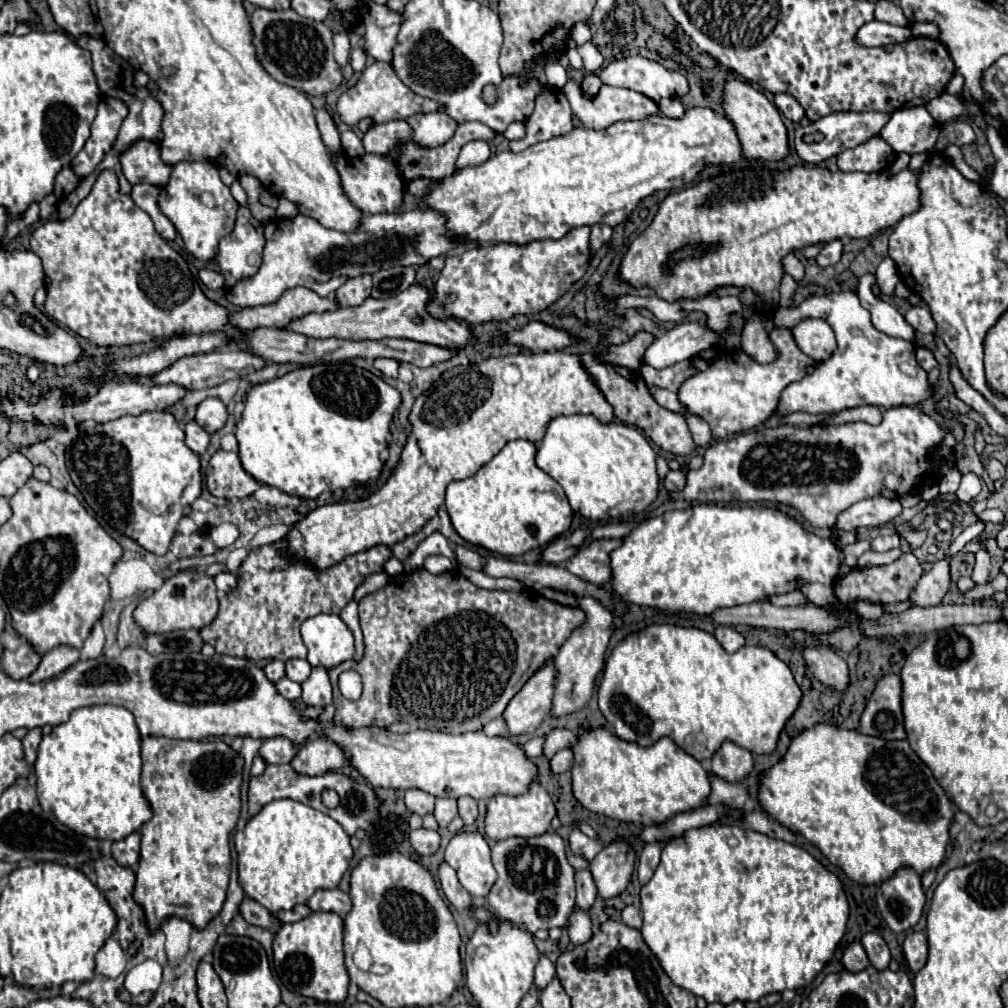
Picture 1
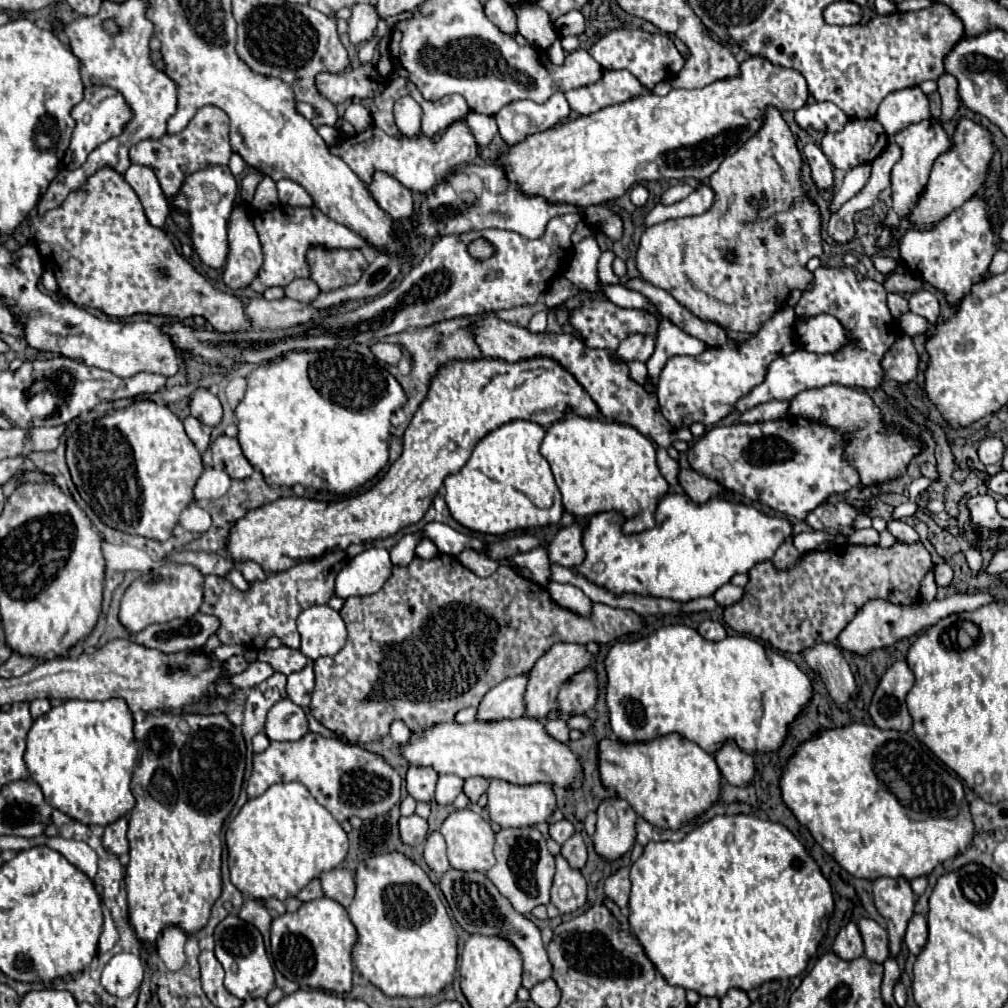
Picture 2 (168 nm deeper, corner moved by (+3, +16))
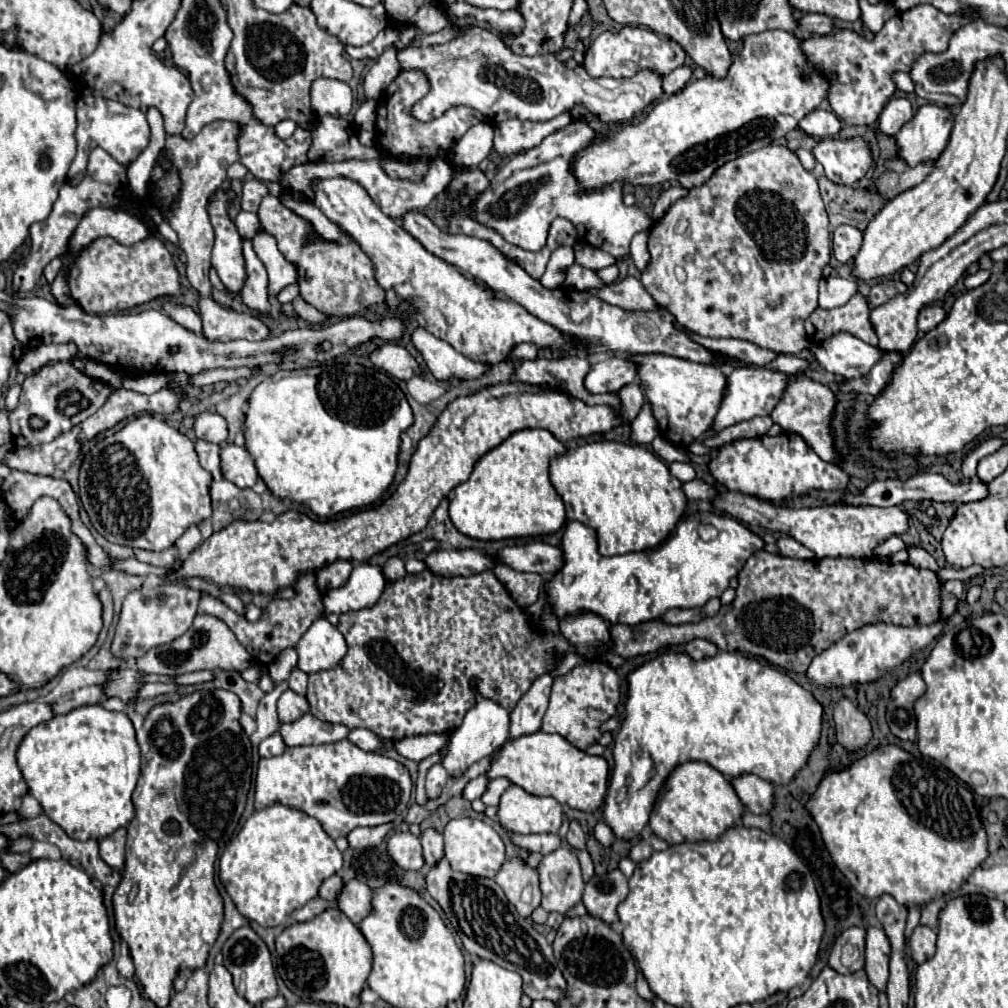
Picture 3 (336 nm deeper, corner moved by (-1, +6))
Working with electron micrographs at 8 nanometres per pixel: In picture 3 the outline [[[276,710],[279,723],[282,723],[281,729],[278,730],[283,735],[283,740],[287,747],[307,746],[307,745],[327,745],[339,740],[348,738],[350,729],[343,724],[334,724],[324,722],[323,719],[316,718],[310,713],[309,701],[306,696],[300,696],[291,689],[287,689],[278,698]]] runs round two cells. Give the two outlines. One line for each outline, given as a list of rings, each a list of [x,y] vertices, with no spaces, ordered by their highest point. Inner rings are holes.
[[[287,689],[278,698],[276,710],[279,718],[279,723],[287,725],[290,722],[295,722],[304,714],[310,713],[309,701],[306,696],[300,696],[291,689]]]
[[[304,714],[301,718],[281,725],[278,730],[283,735],[287,747],[307,745],[327,745],[348,738],[350,729],[343,724],[324,722],[314,714]]]

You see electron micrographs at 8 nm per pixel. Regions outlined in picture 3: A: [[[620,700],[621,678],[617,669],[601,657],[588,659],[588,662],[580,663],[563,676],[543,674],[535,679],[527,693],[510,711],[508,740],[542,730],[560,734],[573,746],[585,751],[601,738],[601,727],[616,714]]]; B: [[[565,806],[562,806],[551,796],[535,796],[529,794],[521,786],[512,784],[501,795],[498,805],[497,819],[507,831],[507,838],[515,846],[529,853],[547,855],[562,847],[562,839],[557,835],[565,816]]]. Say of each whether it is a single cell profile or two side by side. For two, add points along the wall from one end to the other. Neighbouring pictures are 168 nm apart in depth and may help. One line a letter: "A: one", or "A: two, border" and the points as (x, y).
A: two, border (554, 677), (547, 707), (541, 719), (541, 729)
B: two, border (507, 831), (524, 834), (556, 834)

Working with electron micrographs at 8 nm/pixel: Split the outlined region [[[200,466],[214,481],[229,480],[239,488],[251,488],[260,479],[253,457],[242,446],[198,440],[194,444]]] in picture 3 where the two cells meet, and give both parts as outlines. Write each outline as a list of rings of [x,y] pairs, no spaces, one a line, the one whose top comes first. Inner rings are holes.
[[[198,440],[194,444],[200,466],[211,474],[214,481],[224,479],[220,468],[220,445]]]
[[[234,443],[220,445],[220,468],[224,479],[239,488],[251,488],[260,479],[253,457]]]

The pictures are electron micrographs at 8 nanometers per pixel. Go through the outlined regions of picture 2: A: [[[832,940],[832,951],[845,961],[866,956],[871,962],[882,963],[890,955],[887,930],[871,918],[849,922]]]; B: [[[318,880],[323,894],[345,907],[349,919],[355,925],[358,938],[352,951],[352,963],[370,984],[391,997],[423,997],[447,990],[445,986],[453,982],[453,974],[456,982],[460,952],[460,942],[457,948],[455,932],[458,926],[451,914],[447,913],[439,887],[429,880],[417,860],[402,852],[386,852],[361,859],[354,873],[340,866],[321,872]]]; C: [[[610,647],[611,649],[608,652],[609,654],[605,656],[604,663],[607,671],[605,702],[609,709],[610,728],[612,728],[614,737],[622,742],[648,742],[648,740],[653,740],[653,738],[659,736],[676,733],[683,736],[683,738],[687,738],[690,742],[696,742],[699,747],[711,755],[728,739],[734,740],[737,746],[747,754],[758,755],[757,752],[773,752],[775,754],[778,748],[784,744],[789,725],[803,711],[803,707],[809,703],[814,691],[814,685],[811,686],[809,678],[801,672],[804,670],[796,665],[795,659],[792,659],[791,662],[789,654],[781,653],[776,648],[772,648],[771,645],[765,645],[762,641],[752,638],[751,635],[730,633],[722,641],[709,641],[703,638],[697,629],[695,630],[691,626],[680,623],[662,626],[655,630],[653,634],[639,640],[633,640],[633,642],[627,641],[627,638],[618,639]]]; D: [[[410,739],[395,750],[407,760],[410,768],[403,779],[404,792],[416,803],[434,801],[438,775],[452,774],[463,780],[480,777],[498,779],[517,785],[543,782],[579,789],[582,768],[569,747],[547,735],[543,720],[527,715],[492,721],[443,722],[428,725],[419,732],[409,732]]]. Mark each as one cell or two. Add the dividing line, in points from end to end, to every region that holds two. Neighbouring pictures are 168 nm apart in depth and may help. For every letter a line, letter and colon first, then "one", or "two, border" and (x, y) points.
A: two, border (858, 923), (857, 927), (861, 936), (864, 955)
B: two, border (354, 873), (355, 891), (346, 909)
C: one
D: two, border (410, 765), (430, 767), (438, 774)

